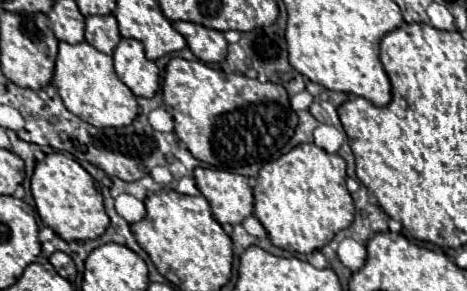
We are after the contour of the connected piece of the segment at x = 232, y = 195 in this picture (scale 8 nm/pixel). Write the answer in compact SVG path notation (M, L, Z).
M195 168L199 192L209 200L219 224L241 224L253 214L253 188L247 176L215 168Z

